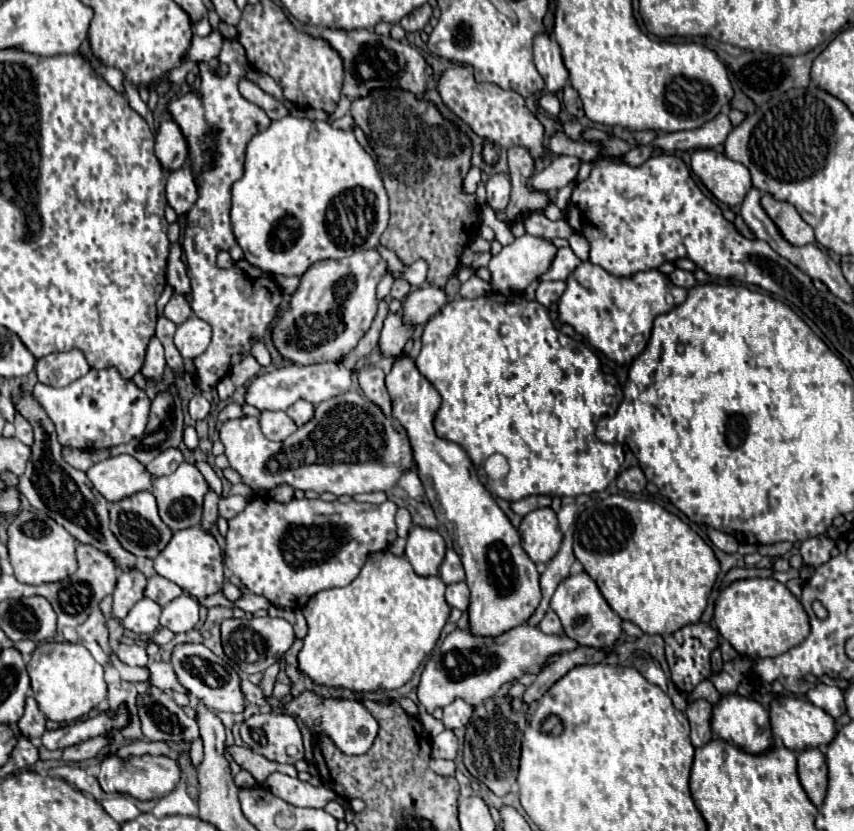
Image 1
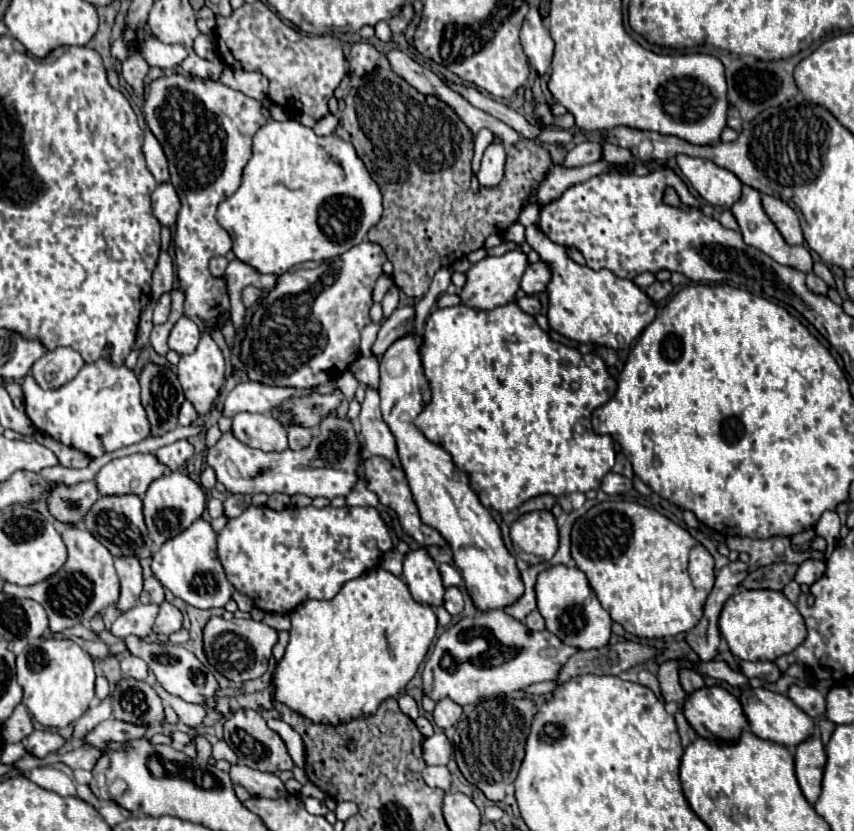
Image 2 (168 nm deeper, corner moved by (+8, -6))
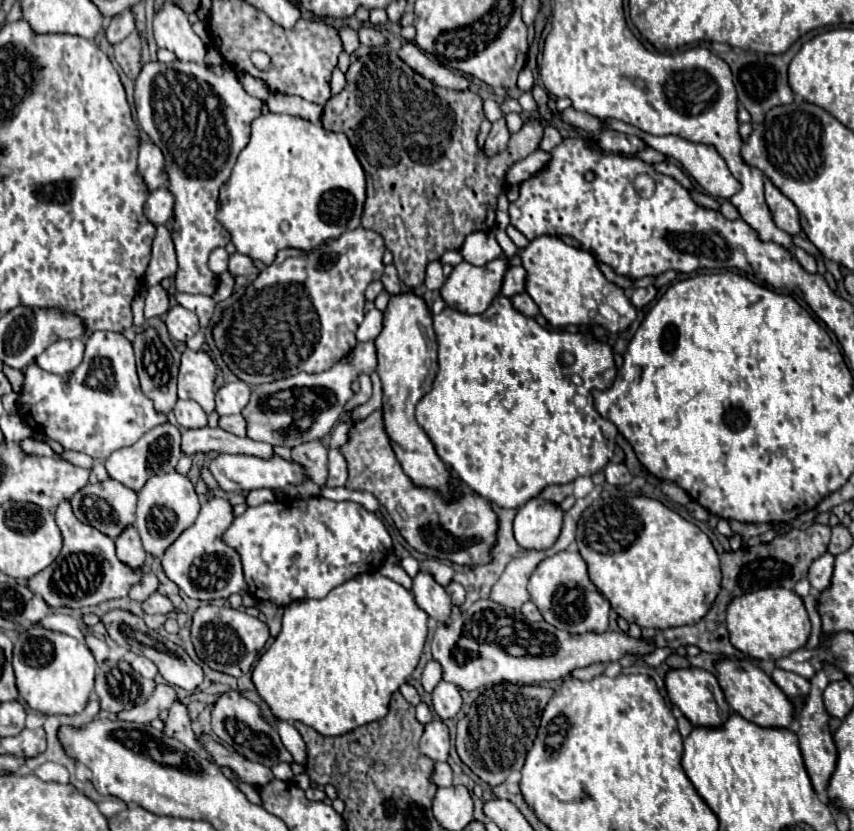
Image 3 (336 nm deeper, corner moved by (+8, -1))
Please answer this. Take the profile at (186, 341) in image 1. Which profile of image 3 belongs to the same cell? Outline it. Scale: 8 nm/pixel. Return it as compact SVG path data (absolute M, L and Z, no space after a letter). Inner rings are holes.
M174 305L172 309L168 309L168 313L164 317L164 323L166 323L172 339L182 341L182 343L188 341L190 337L194 337L200 329L196 313L184 309L182 305Z

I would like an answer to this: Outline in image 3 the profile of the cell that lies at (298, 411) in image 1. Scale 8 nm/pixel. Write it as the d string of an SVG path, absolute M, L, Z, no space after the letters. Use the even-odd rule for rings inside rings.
M308 441L292 449L292 459L306 469L306 477L316 485L324 485L328 477L328 451L320 441Z

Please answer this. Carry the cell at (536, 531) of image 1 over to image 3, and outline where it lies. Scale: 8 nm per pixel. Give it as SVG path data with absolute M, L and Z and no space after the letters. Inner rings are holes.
M534 497L522 505L514 519L516 541L524 549L548 549L560 535L562 509L552 501Z

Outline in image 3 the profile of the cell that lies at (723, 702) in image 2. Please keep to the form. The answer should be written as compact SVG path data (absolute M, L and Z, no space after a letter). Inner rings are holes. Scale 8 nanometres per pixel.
M686 667L686 669L670 669L666 673L666 691L670 701L688 717L692 725L704 725L704 727L720 727L728 719L728 703L724 699L724 693L716 681L716 677L710 671Z

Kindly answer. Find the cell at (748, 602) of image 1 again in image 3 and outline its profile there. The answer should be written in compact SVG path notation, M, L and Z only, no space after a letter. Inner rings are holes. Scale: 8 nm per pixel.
M784 587L758 589L736 597L726 611L726 623L732 645L744 655L758 661L778 661L802 649L810 637L810 619L802 599Z

